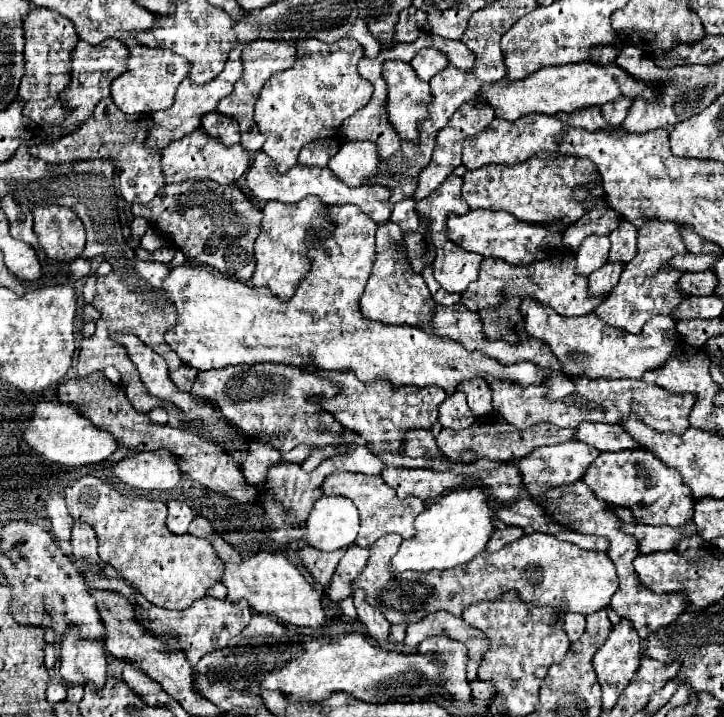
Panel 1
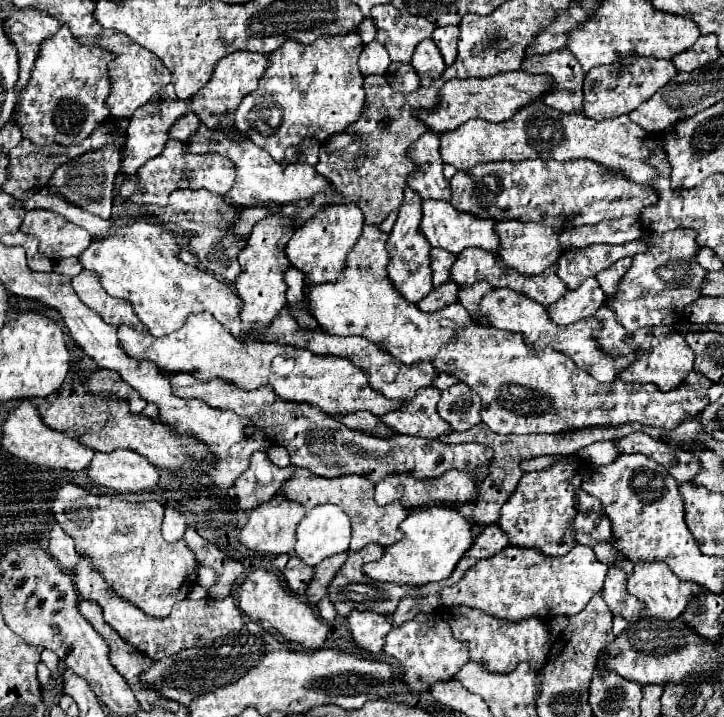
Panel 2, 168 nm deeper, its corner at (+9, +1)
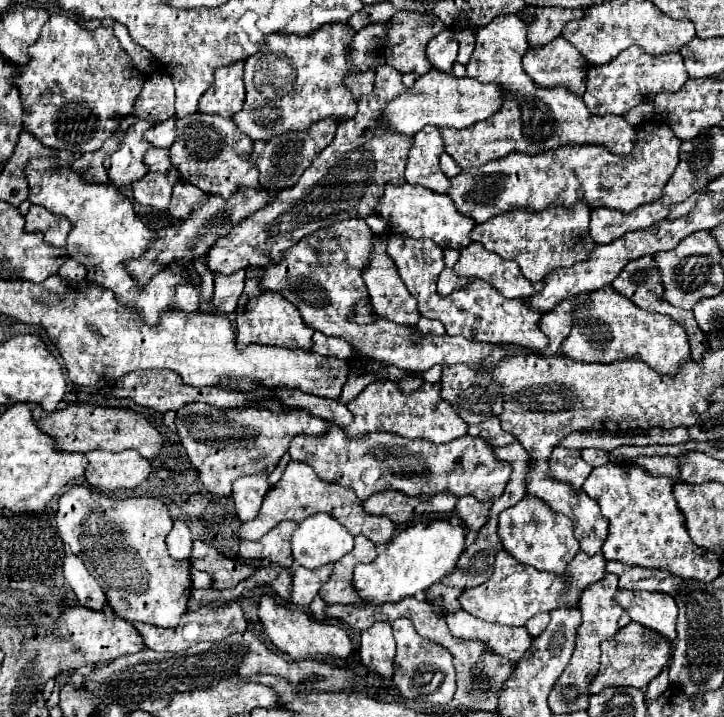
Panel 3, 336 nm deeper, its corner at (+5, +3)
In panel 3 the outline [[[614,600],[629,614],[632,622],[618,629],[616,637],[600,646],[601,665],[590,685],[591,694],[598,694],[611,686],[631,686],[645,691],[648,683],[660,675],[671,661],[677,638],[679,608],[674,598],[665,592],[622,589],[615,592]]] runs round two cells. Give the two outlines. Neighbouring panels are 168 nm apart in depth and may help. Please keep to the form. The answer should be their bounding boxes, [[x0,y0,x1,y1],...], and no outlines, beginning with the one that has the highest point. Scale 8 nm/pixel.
[[614,587,679,641],[589,622,674,694]]

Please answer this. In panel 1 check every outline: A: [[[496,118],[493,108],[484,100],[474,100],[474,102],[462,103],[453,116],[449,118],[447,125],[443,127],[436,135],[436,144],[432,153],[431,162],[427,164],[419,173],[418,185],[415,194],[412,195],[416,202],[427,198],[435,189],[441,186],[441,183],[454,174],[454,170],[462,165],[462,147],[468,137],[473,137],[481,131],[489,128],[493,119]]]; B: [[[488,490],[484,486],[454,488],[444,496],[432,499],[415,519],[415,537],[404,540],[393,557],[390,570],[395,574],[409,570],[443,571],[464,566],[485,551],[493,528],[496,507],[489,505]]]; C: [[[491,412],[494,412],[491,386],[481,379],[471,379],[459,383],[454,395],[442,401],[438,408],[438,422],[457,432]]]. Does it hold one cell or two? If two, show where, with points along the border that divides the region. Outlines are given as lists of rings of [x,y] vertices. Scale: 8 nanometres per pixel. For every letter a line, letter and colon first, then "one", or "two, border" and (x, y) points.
A: one
B: one
C: two, border (457, 390), (460, 390), (465, 395), (465, 400), (476, 417)

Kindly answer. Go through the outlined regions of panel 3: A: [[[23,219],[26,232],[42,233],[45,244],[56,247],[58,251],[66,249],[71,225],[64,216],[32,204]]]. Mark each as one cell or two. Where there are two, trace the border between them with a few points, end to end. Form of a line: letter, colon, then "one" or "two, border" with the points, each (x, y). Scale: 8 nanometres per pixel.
A: one

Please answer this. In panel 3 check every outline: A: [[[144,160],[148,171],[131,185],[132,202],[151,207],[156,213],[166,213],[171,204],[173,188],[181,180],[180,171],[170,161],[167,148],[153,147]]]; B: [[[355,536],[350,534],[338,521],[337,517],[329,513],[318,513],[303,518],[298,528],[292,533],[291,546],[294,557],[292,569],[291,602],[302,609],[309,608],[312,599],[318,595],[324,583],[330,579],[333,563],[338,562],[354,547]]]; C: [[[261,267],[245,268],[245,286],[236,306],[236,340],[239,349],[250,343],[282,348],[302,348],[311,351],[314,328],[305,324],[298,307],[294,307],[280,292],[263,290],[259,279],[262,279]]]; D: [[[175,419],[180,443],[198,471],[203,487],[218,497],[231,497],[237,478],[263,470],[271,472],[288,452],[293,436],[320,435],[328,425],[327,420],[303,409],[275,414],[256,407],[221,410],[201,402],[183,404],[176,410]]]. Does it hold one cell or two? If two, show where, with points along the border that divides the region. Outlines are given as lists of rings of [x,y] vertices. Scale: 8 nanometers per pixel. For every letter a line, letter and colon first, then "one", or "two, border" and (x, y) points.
A: one
B: two, border (332, 563), (328, 562), (311, 569), (302, 565), (294, 566)
C: one
D: one

